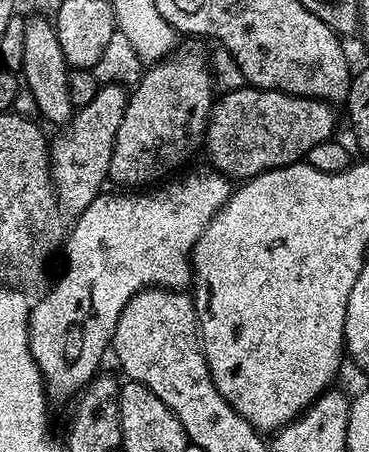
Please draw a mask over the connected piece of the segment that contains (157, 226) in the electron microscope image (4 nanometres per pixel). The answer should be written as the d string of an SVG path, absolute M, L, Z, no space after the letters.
M213 167L205 168L198 169L195 173L183 172L178 175L183 177L175 176L161 187L149 191L103 191L96 199L92 199L87 209L77 214L75 221L78 222L75 223L70 238L67 241L65 238L64 241L66 270L59 275L54 286L51 284L45 290L47 293L39 301L33 302L30 310L32 359L40 367L42 380L45 381L47 394L51 398L70 397L94 380L102 356L105 353L107 356L111 348L120 311L124 311L127 303L141 289L182 291L191 284L194 245L208 222L226 206L232 192L231 178Z

